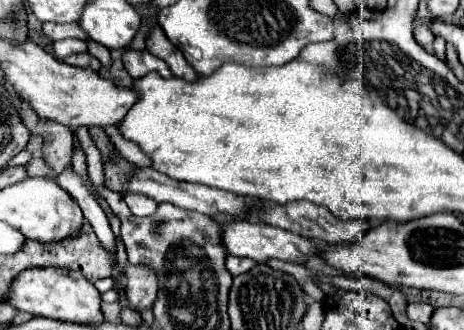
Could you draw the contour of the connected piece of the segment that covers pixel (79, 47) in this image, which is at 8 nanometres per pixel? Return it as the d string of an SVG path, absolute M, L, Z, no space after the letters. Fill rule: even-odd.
M65 39L65 41L55 41L53 49L55 49L55 55L59 59L65 59L65 57L75 55L75 53L85 53L87 51L87 43L79 41L79 39Z

